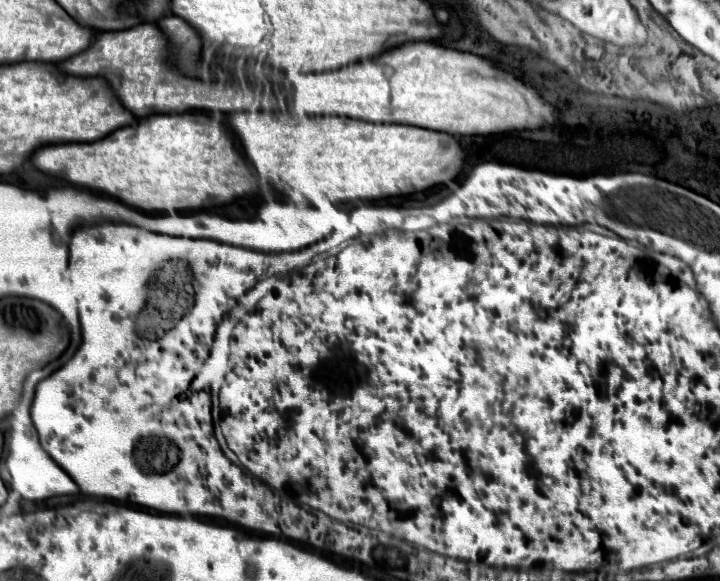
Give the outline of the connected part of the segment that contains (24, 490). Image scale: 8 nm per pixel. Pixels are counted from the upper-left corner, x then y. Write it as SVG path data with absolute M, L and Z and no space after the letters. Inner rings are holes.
M24 388L22 392L24 396L20 396L20 402L16 406L16 412L10 416L12 418L12 430L8 436L8 444L6 444L6 468L12 476L12 490L16 490L24 500L46 500L52 496L62 496L62 494L80 494L80 488L76 486L76 482L40 448L36 430L32 426L30 420L30 404L32 404L32 388Z

